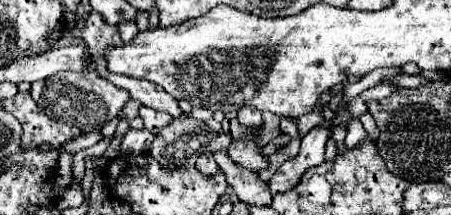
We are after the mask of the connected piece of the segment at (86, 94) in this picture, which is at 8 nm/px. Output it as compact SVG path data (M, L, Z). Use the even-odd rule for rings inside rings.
M83 70L83 72L59 72L55 76L49 76L45 80L31 84L31 96L37 102L37 106L57 122L77 126L81 132L101 130L109 120L117 118L123 106L129 100L129 92L113 86L105 78L97 76L95 70Z

